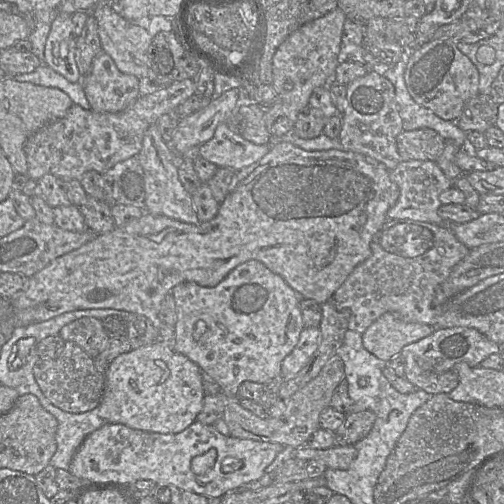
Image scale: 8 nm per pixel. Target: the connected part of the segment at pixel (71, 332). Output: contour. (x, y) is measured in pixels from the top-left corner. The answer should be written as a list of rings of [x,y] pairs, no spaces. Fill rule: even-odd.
[[[83,317],[63,326],[58,336],[65,342],[74,342],[93,359],[104,350],[108,341],[102,321],[94,317]]]

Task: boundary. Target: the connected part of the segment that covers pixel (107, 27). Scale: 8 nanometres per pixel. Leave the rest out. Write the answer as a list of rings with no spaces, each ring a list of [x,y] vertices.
[[[98,5],[90,15],[93,15],[97,21],[102,50],[111,56],[117,68],[121,72],[134,75],[139,79],[146,77],[148,79],[150,70],[148,50],[158,32],[155,32],[154,29],[147,30],[136,22],[126,20],[110,5]]]

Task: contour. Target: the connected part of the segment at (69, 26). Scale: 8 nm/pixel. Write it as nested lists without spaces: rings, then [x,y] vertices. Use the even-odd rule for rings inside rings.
[[[59,12],[52,22],[46,41],[45,65],[72,83],[81,81],[75,60],[76,41],[72,15]]]

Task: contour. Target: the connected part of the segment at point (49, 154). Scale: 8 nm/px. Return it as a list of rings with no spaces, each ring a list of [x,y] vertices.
[[[185,79],[140,95],[131,106],[118,113],[98,113],[73,104],[64,117],[44,125],[26,140],[27,175],[37,181],[45,174],[52,174],[64,182],[80,181],[88,171],[102,175],[117,163],[137,156],[147,129],[157,124],[161,116],[175,113],[195,92],[195,80]]]

